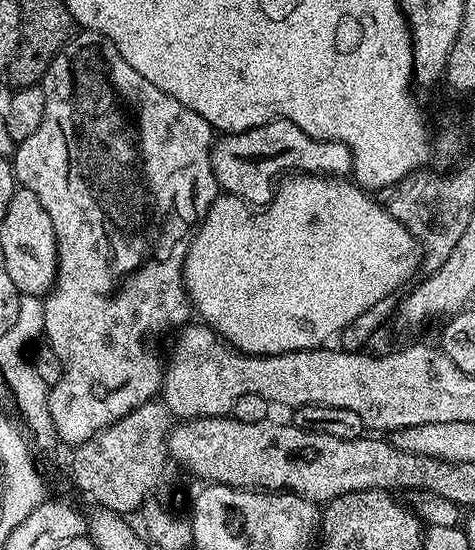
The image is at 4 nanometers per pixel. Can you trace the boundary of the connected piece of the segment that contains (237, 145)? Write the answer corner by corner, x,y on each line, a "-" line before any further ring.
274,119
271,123
265,123
235,135
223,134
210,149
210,160
212,173
216,177
219,188
225,194
234,195
243,204
255,203
253,206
258,209
273,201
276,184
291,173
346,177
354,170
352,153
343,143
332,139
314,139
308,133
304,133
304,129
300,129
300,125
296,125
291,119

